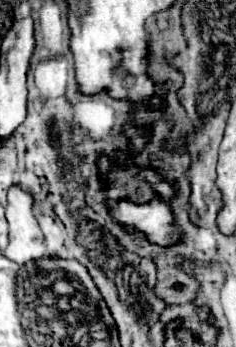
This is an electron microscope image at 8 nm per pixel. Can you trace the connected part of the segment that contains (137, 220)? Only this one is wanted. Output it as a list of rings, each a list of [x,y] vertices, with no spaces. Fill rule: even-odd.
[[[151,169],[141,171],[137,175],[137,179],[151,181],[157,197],[153,201],[149,201],[147,205],[133,205],[129,201],[113,203],[111,211],[113,211],[115,219],[119,223],[127,225],[129,229],[147,233],[149,241],[153,241],[153,243],[159,243],[159,245],[177,243],[181,233],[171,225],[173,217],[171,217],[171,209],[167,205],[167,199],[173,195],[173,189],[167,183],[163,183],[159,179],[159,175]]]

